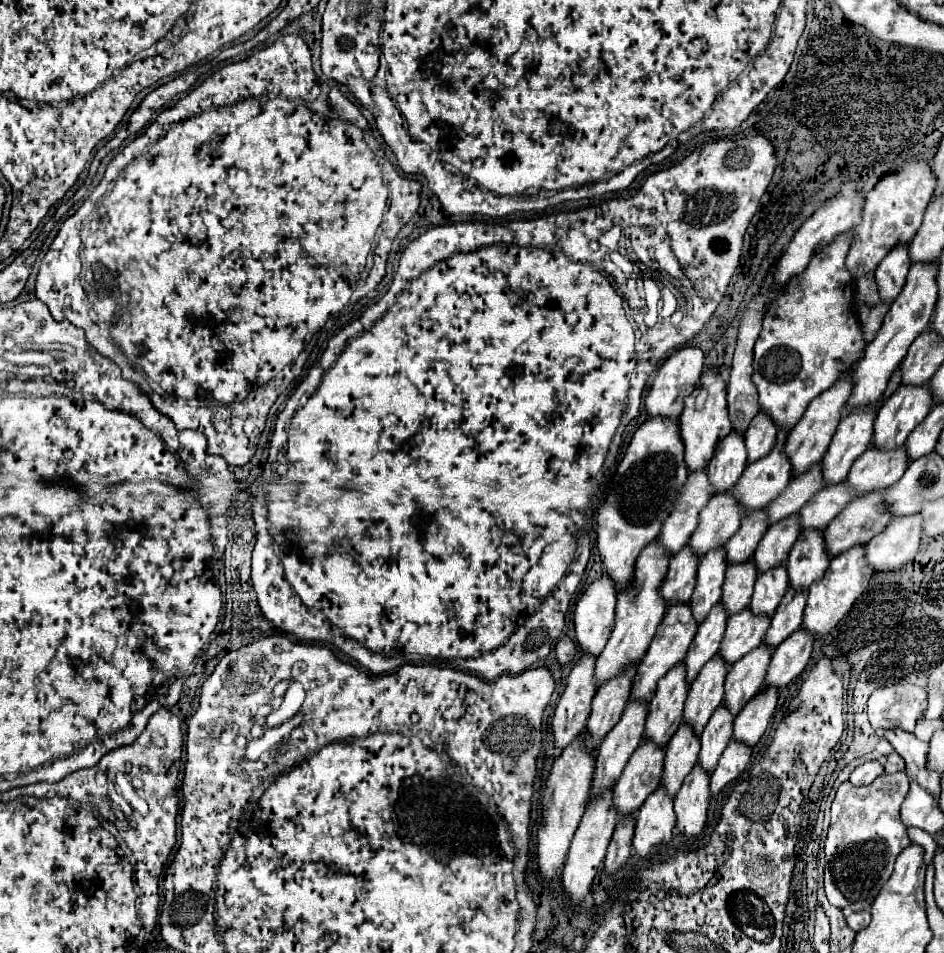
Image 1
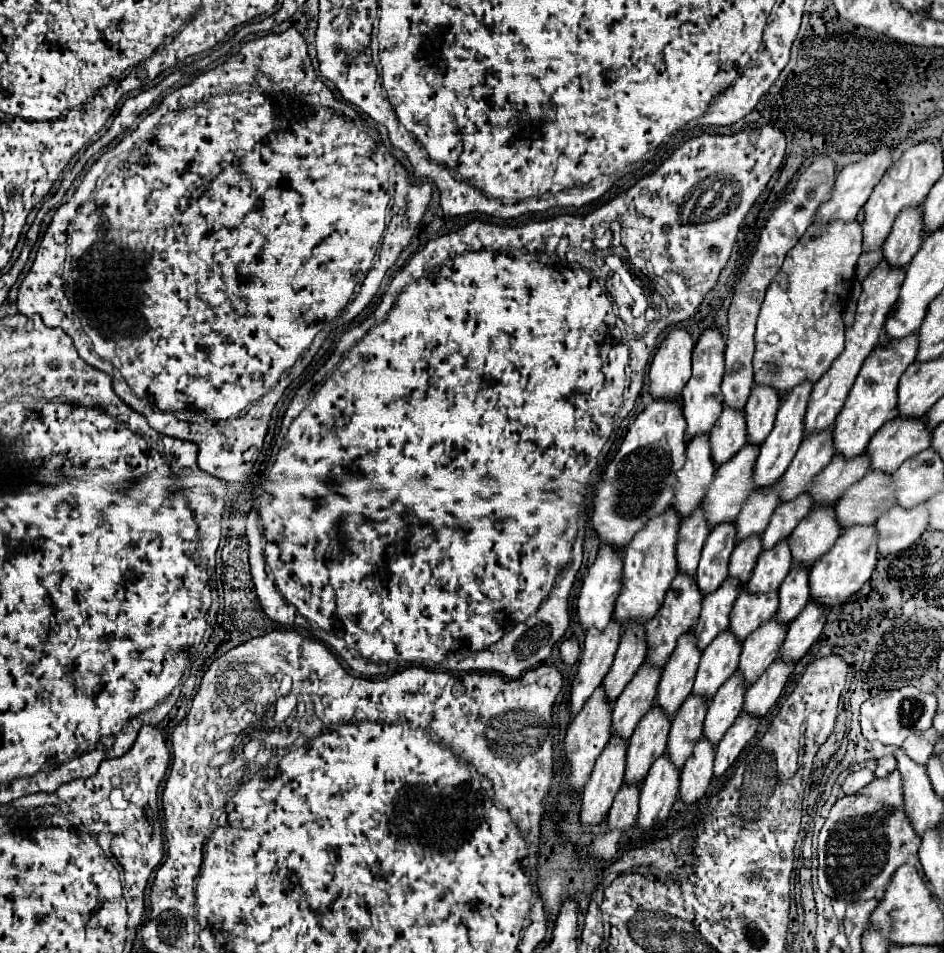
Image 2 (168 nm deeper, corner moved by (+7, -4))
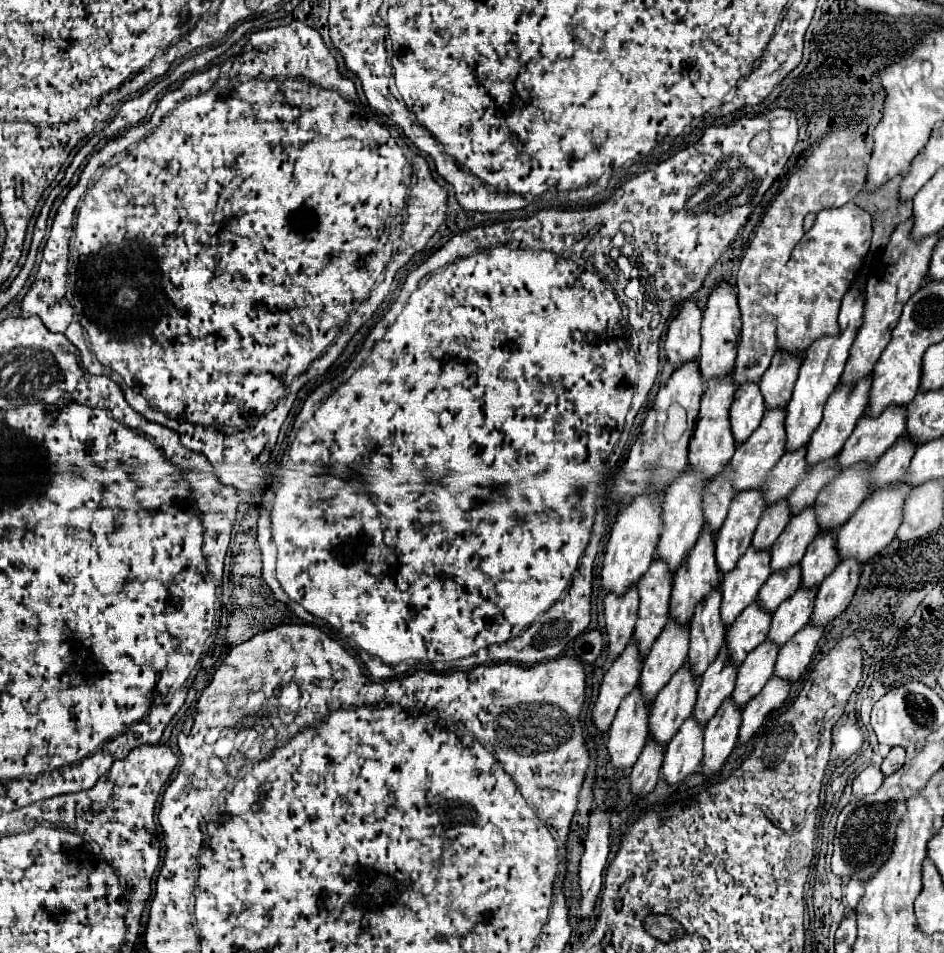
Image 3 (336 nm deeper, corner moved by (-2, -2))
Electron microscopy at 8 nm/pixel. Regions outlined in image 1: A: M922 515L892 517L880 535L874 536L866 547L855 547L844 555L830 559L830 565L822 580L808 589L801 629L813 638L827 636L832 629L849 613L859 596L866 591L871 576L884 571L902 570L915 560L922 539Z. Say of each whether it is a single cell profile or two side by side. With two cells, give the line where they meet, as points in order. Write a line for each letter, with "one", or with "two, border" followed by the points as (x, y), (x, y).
A: two, border (864, 547), (863, 556), (865, 561), (875, 572)

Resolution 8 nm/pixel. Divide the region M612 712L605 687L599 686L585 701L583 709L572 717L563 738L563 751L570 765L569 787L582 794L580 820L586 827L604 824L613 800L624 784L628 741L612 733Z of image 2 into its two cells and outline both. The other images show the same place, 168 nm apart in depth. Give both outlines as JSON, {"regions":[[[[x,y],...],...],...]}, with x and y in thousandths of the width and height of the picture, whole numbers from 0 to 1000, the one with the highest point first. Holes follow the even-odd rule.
{"regions":[[[[635,720],[624,730],[624,733],[620,736],[618,744],[606,752],[606,757],[600,765],[600,771],[596,774],[596,788],[600,790],[600,795],[604,803],[603,826],[611,833],[617,833],[617,829],[624,820],[635,791],[637,791],[648,772],[648,747],[648,738],[643,733],[641,721]]],[[[648,769],[617,829],[614,860],[621,868],[640,865],[649,839],[661,823],[665,778]]]]}

